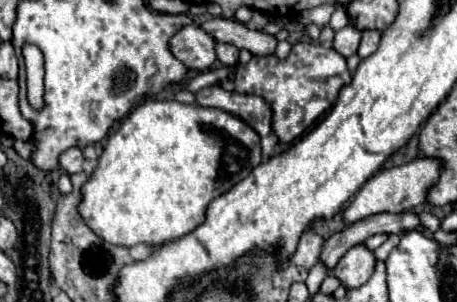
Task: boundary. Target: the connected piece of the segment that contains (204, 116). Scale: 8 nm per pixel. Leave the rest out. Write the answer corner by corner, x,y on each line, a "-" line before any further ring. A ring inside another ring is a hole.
149,100
149,102
141,104
135,112
131,112
127,116
127,120
121,124
121,128
115,134
109,136
109,140
105,144
105,150
103,150
103,154
99,158
99,164
97,164
95,174
83,186
83,200
79,204
79,212
87,220
87,226
97,236
101,236
103,240
107,240
109,244
131,248
131,246
135,246
139,242
145,242
145,244
163,244
163,242
177,240
177,238
193,232
197,226
201,226
205,222
207,206
217,196
221,196
223,192
227,192
229,188
233,188
235,182
243,180
253,170
251,164
257,164
259,166
259,162
261,162
261,144
257,144
257,142
261,142
259,140
259,134
247,122
239,120
239,116
229,114
225,110
219,110
219,108
203,108
203,106
197,106
197,104
181,104
177,100

